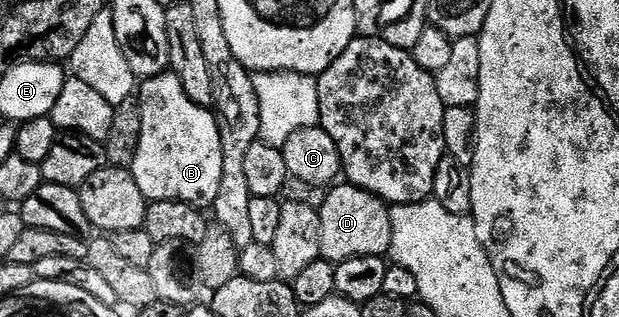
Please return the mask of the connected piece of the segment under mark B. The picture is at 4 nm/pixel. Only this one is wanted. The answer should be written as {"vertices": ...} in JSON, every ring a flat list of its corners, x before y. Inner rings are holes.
{"vertices":[[171,73,151,76,138,87,138,98,142,109,142,137,138,141,138,153,131,165,138,189,151,202,182,201,191,207,211,208,214,197,218,197,218,185,222,182,222,137,220,122,209,108,194,105,182,89,182,81]]}

